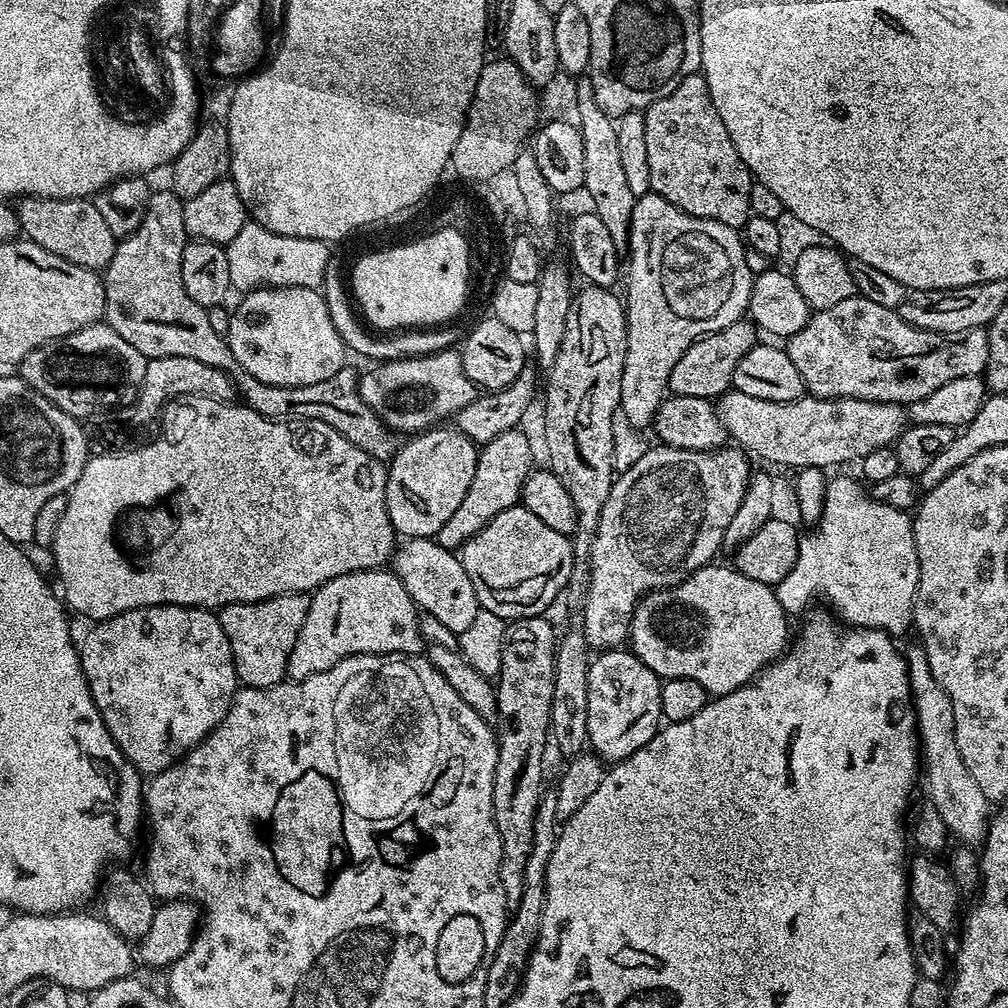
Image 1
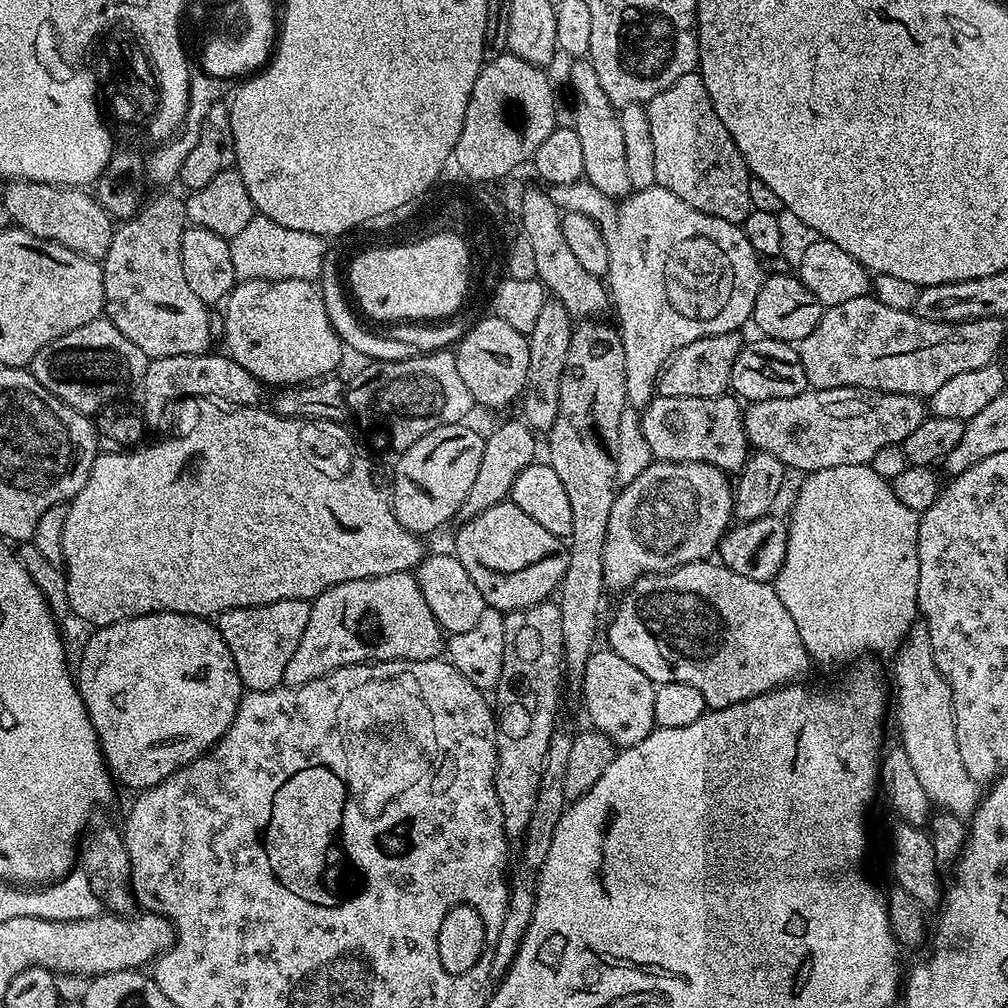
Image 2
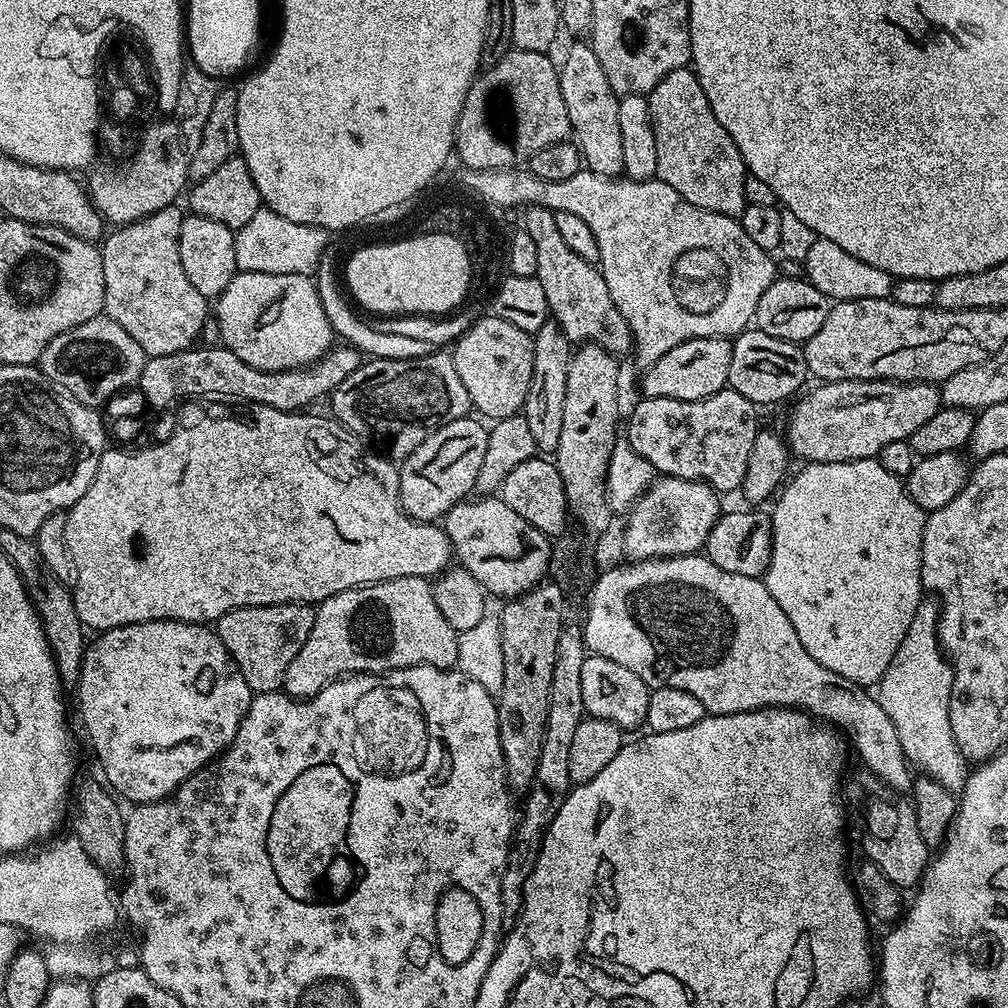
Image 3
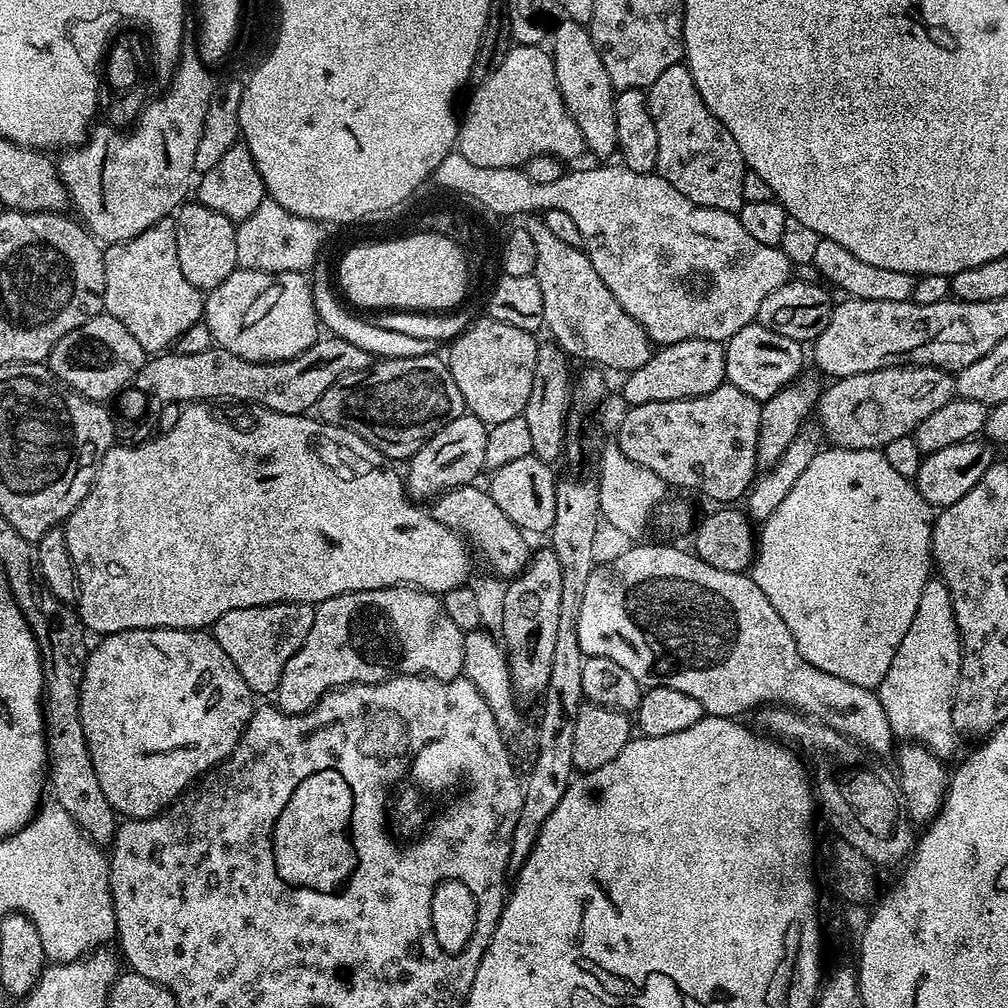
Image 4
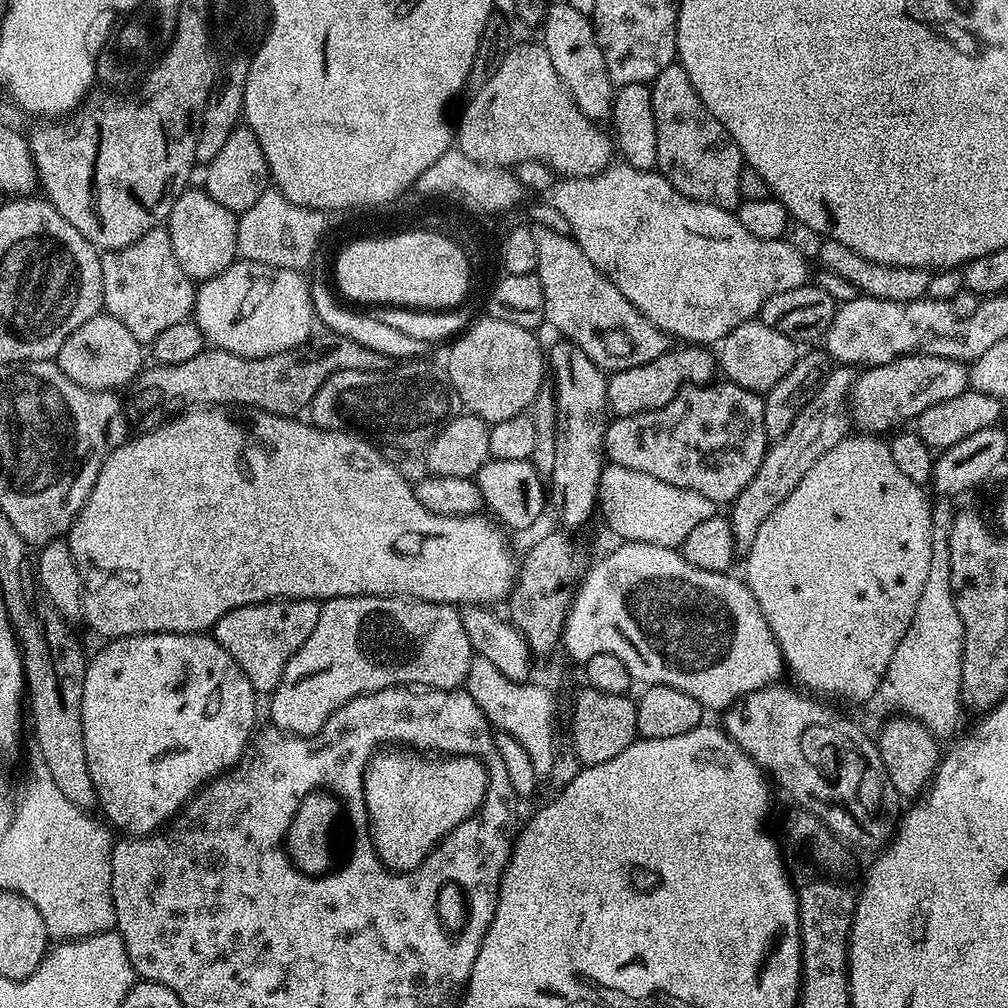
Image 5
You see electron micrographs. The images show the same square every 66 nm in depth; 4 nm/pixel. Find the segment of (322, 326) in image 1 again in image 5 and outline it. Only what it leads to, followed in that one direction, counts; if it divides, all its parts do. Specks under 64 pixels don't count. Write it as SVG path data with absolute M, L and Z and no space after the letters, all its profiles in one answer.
M237 259L235 264L222 270L222 274L197 287L194 321L211 347L242 358L282 354L282 350L309 343L313 335L309 281L303 271L271 268L253 260Z

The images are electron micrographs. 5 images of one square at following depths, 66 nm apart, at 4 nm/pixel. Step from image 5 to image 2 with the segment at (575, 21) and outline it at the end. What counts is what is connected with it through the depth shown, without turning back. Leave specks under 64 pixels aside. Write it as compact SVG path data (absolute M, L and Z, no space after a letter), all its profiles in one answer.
M576 58L568 68L568 88L572 91L572 120L570 126L578 134L582 145L582 166L584 179L598 186L602 194L623 198L633 191L626 167L626 149L622 139L622 122L615 104L606 98L598 83L598 73L592 61Z

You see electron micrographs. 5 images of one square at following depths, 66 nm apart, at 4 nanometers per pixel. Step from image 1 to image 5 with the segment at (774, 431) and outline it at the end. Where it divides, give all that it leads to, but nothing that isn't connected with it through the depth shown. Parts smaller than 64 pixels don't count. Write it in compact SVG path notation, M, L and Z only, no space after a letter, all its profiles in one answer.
M899 356L889 364L874 364L863 369L864 372L855 377L850 397L850 416L861 433L888 434L899 429L907 422L915 421L922 410L930 406L938 406L938 402L946 402L946 398L958 398L958 394L969 391L968 383L969 365L963 360L947 360L941 356Z

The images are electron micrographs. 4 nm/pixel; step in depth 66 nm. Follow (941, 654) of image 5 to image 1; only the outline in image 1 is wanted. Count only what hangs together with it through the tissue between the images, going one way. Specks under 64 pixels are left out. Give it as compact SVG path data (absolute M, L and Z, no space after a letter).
M923 647L907 649L908 681L912 691L912 705L916 710L916 730L918 747L922 753L922 780L928 783L927 803L942 818L949 833L956 836L961 845L980 846L988 836L990 823L990 802L986 794L978 787L978 782L970 778L966 770L966 762L962 762L962 754L958 754L958 742L954 734L954 710L950 706L950 698L942 686L930 674L930 662L926 662Z

